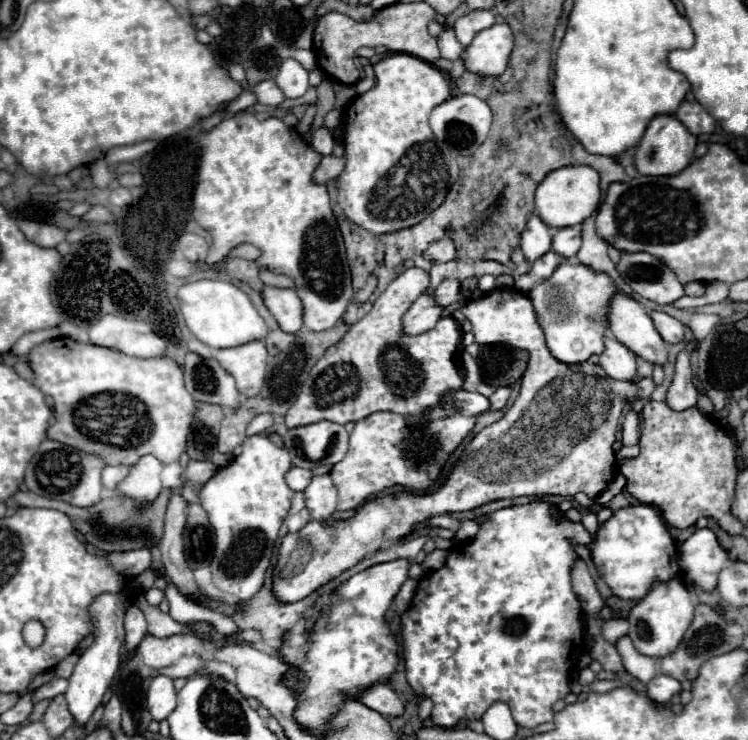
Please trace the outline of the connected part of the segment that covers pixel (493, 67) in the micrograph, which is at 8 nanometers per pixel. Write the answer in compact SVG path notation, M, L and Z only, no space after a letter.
M493 24L481 30L475 40L465 48L465 68L479 76L501 76L507 68L513 50L513 34L507 24Z

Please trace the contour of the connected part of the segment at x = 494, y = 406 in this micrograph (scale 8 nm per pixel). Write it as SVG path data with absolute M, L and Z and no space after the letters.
M509 386L497 388L497 390L489 396L489 400L491 400L491 410L501 410L501 408L507 404L509 396L511 396L511 388L509 388Z

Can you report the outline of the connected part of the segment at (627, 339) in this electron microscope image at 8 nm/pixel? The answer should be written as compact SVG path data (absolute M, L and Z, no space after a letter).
M621 292L615 294L615 298L611 298L607 324L611 334L637 356L655 364L665 364L667 344L637 300Z

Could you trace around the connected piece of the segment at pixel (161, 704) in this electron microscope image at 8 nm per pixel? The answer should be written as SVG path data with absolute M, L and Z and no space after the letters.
M155 676L147 690L147 708L155 720L165 720L175 708L173 680L167 676Z

